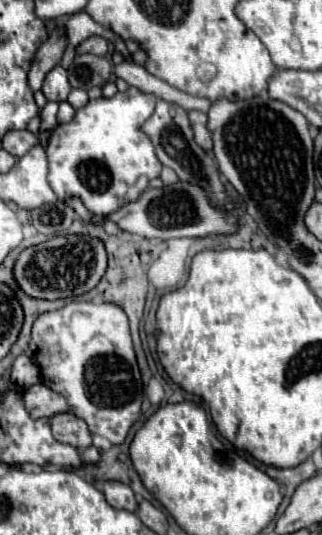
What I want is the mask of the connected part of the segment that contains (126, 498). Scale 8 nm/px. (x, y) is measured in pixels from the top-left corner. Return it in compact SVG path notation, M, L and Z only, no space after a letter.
M106 481L102 493L104 493L106 501L108 501L114 509L136 511L136 507L138 507L132 489L130 489L128 485L124 485L124 483L118 483L118 481Z

